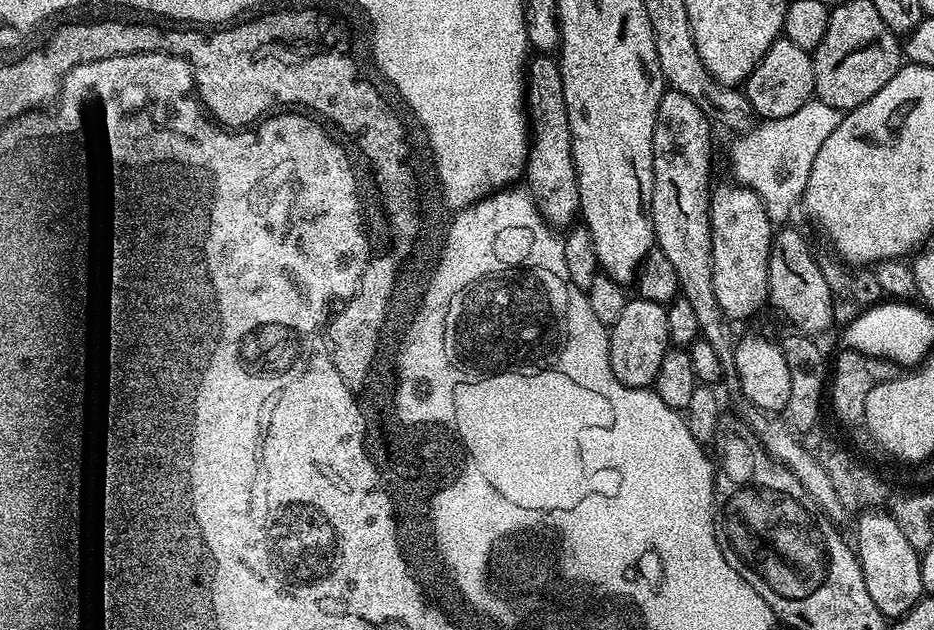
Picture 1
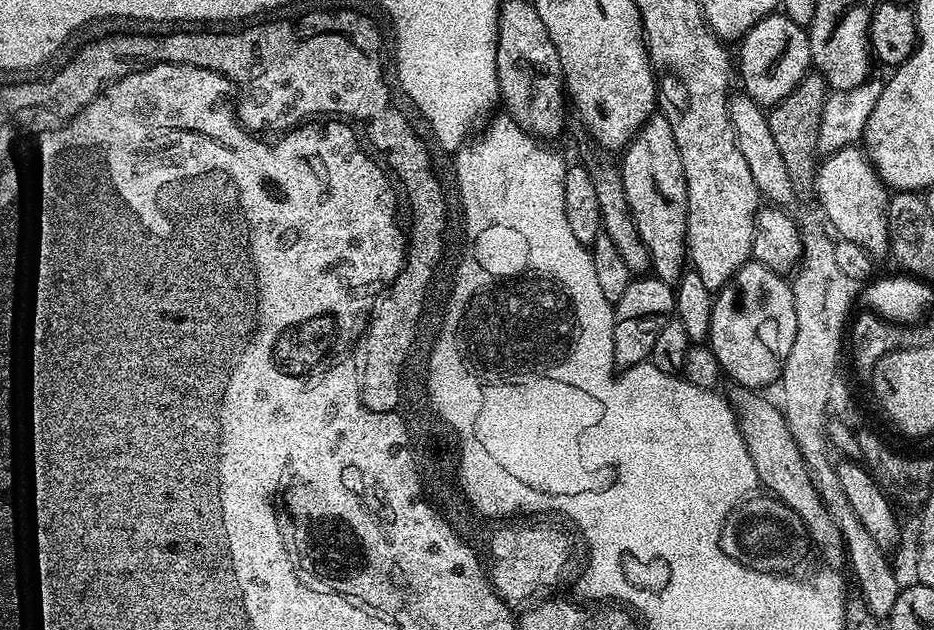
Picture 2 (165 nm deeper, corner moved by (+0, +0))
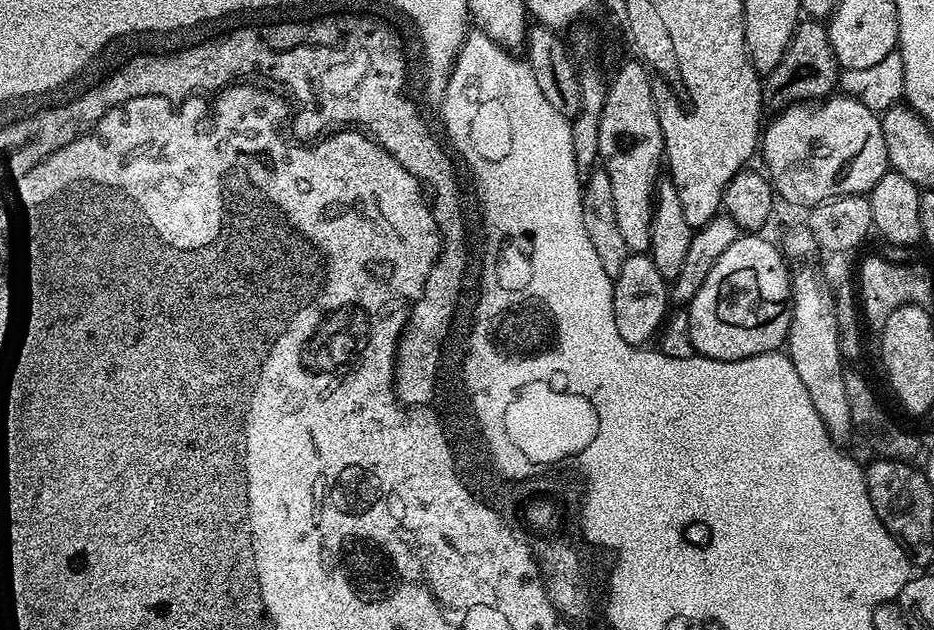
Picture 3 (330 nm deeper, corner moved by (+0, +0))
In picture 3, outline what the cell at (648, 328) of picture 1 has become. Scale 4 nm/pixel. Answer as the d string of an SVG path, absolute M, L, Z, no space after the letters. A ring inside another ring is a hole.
M630 254L625 258L625 264L612 281L612 305L614 326L618 326L618 334L622 334L627 344L647 345L644 343L661 331L670 312L670 284L658 274L651 255Z

